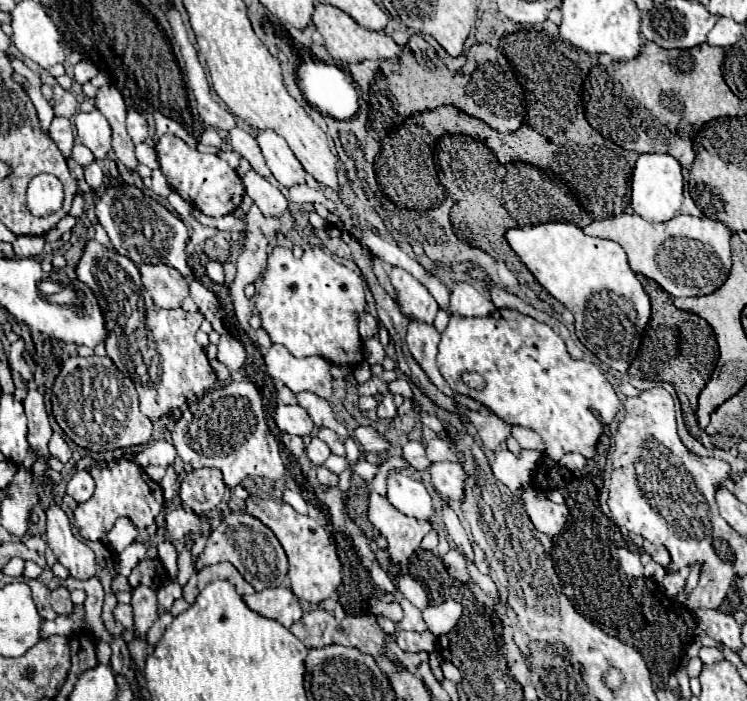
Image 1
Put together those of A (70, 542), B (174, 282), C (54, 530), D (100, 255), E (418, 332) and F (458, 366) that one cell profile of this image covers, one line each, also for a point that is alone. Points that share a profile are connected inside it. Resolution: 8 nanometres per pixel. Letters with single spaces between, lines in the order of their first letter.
A C
B
D
E
F

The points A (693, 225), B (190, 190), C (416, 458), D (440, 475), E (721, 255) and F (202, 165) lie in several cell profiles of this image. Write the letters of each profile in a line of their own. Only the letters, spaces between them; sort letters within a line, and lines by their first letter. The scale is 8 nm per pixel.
A E
B F
C
D

